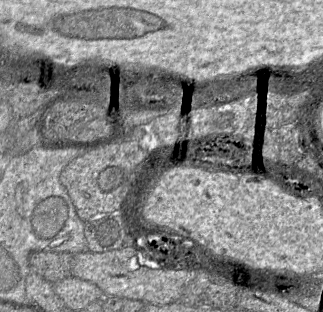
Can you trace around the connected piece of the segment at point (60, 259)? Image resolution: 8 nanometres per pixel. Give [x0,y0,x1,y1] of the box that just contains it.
[29,251,73,283]

